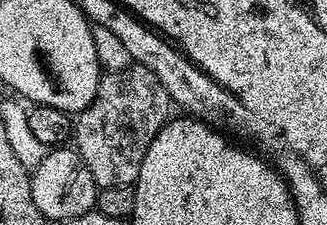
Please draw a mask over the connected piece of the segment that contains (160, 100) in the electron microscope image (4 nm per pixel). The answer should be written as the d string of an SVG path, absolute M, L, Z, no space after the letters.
M131 63L125 69L104 72L93 103L73 121L73 148L85 167L89 167L96 186L104 189L134 185L149 143L153 143L172 113L171 96L149 67Z

